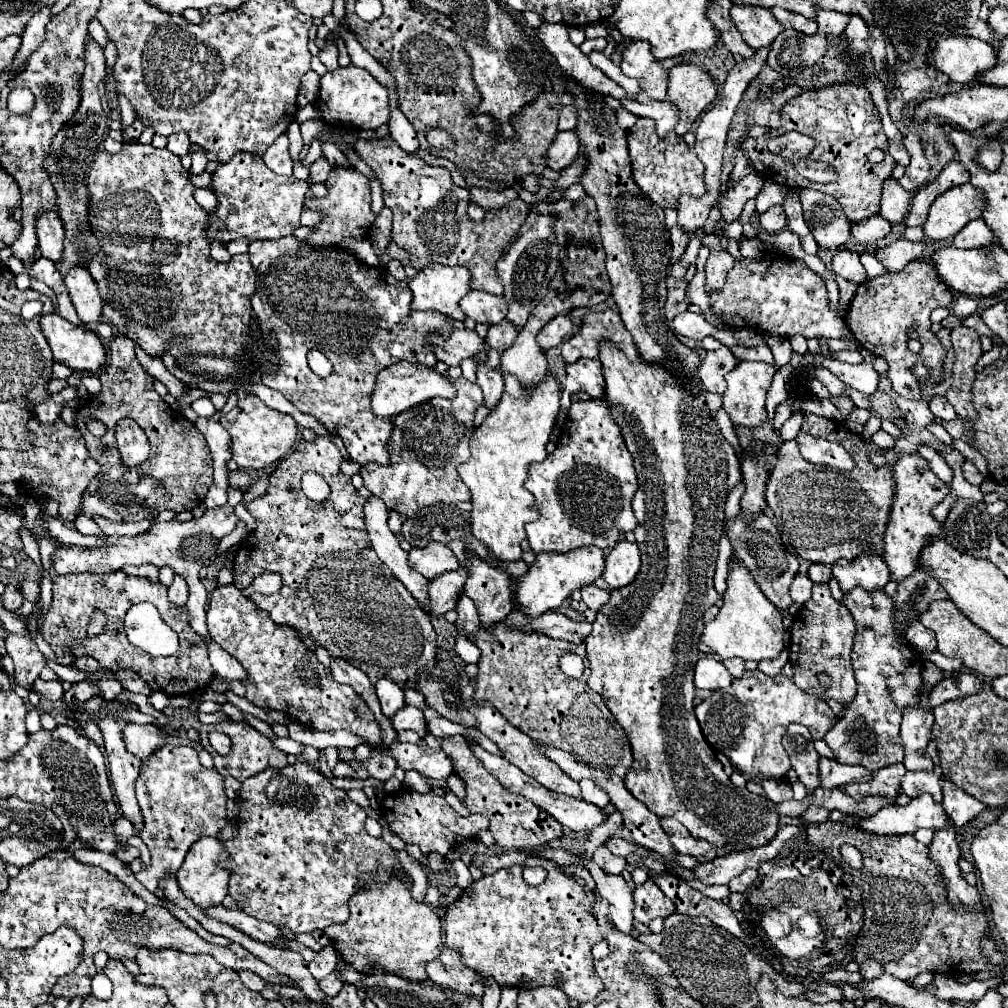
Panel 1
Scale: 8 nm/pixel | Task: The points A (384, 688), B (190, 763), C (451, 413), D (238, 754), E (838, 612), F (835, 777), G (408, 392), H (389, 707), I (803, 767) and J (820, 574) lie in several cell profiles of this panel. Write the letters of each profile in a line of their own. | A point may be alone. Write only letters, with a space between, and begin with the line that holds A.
A H
B
C
D
E
F
G
I
J

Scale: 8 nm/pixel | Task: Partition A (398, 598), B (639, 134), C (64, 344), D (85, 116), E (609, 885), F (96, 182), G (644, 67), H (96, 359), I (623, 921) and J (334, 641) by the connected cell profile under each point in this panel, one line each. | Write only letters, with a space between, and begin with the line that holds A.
A J
B
C H
D
E I
F
G

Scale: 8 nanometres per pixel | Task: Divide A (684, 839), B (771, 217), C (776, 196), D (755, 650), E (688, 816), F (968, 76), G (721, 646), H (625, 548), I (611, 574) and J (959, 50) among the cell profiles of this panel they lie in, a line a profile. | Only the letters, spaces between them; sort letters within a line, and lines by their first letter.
A
B
C
D G
E
F J
H I

